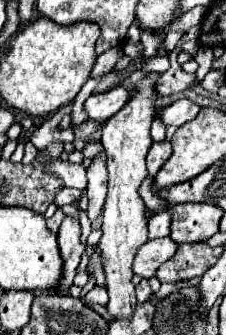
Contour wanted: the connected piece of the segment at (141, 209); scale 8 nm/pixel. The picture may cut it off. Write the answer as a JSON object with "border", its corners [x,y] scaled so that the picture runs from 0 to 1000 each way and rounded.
{"border":[[[664,221],[646,239],[619,245],[602,281],[566,299],[566,310],[504,340],[469,370],[451,376],[451,436],[469,448],[469,496],[478,496],[478,591],[460,609],[460,669],[451,669],[451,710],[434,728],[434,746],[460,770],[469,800],[469,836],[478,836],[478,931],[513,949],[584,943],[602,919],[602,878],[584,848],[584,782],[628,728],[655,722],[655,681],[646,681],[646,615],[611,579],[611,555],[655,525],[646,513],[646,460],[673,436],[664,412],[664,370],[690,346],[681,299],[690,299],[690,245],[699,221]]]}

